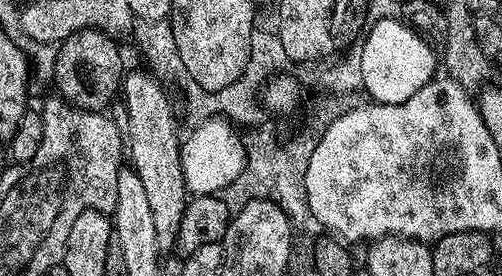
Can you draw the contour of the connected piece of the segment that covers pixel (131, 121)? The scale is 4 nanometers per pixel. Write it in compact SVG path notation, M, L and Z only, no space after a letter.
M142 67L127 72L120 86L120 101L126 104L124 137L128 142L128 161L144 183L153 226L156 227L156 243L162 251L173 250L177 246L180 219L188 200L184 172L181 170L178 121L174 118L174 109L166 91L167 86Z

